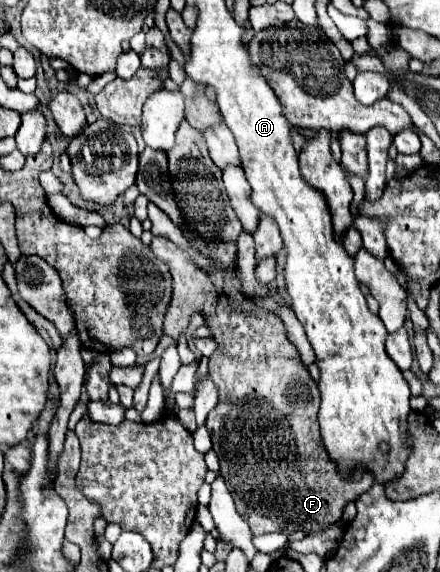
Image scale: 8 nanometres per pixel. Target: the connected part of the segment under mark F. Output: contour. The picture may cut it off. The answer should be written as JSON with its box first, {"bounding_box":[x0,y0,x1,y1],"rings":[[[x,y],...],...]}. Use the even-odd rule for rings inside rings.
{"bounding_box":[136,147,374,535],"rings":[[[150,147],[144,149],[144,153],[140,155],[136,185],[142,195],[150,197],[150,201],[158,205],[164,213],[168,213],[172,223],[182,229],[182,235],[188,241],[190,249],[218,263],[212,271],[206,271],[198,267],[196,263],[192,263],[188,253],[176,247],[168,239],[156,239],[150,245],[154,255],[168,263],[170,275],[174,279],[174,295],[172,295],[168,313],[164,317],[164,333],[178,341],[182,334],[188,334],[190,317],[194,313],[200,313],[204,317],[204,323],[208,325],[208,329],[218,339],[224,351],[224,353],[212,355],[210,359],[210,379],[220,391],[220,401],[208,413],[206,427],[212,435],[214,451],[220,459],[220,475],[224,477],[228,491],[234,497],[238,513],[242,515],[242,519],[246,519],[254,535],[276,533],[276,531],[322,531],[338,523],[342,519],[340,509],[344,511],[344,507],[350,501],[354,501],[358,495],[368,491],[374,479],[364,477],[352,483],[352,481],[342,481],[340,475],[336,473],[336,463],[328,457],[320,439],[320,431],[318,431],[318,419],[316,419],[316,411],[320,407],[318,387],[308,375],[306,365],[300,361],[298,349],[288,341],[282,319],[274,315],[272,311],[256,305],[250,297],[244,295],[242,283],[234,275],[238,245],[236,243],[206,243],[204,239],[198,239],[194,231],[186,231],[186,221],[182,219],[182,213],[178,211],[178,203],[170,187],[168,159],[164,151],[154,151]]]}

